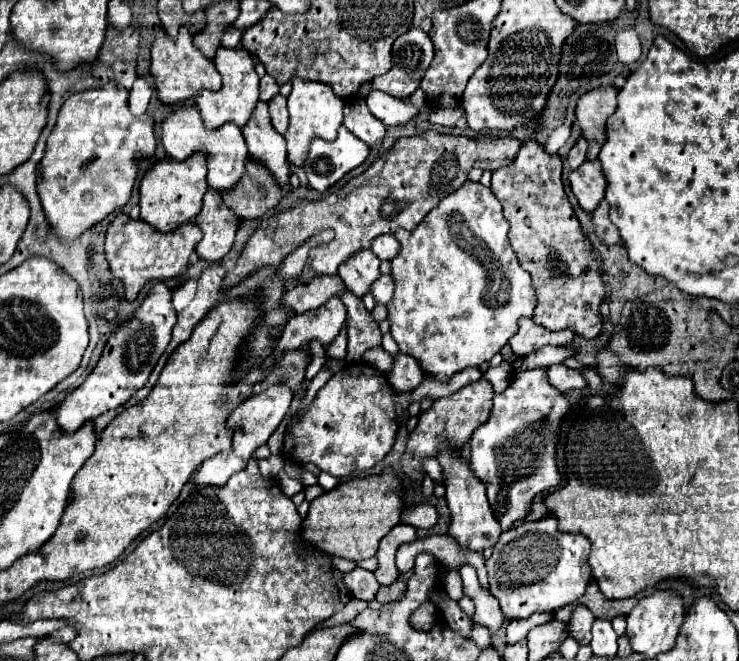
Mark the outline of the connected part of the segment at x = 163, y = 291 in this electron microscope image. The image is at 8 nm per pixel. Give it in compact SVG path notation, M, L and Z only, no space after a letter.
M156 282L144 302L140 304L136 318L130 320L132 326L120 326L108 340L96 368L90 372L90 376L78 386L74 392L70 392L54 410L56 422L64 432L76 432L82 424L88 420L94 420L96 416L116 410L124 406L132 394L142 388L148 382L150 372L154 370L160 354L164 352L166 344L170 342L170 332L174 328L174 316L176 310L172 306L172 292L166 284Z

